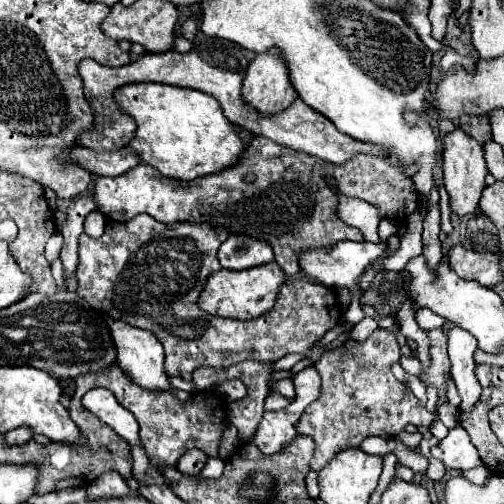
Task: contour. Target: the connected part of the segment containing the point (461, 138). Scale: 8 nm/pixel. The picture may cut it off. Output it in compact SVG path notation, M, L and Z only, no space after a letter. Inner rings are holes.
M456 126L450 134L446 134L442 142L444 142L444 150L442 150L444 186L446 186L446 192L450 194L450 208L460 216L472 214L486 186L484 178L488 174L488 168L484 160L484 146L480 146L478 140L472 140L472 136L468 136L460 126Z

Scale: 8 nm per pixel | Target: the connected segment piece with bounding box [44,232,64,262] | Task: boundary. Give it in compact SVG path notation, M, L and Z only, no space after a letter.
M54 232L52 236L50 236L50 240L48 240L48 244L46 244L46 258L48 258L48 262L52 262L54 258L58 258L58 254L60 254L60 248L62 248L62 236L60 236L60 232Z

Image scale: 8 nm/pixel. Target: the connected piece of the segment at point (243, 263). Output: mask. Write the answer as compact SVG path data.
M232 234L218 250L218 260L222 268L228 270L246 270L252 266L268 264L274 260L272 248L256 238L244 234Z

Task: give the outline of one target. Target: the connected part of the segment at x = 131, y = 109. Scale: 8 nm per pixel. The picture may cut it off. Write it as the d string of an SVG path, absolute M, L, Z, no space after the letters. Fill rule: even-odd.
M140 82L140 84L126 84L116 90L114 96L120 104L120 108L134 116L138 130L132 138L130 146L140 154L142 162L154 166L160 170L162 176L178 178L178 180L194 180L198 176L208 176L214 172L220 172L224 168L230 168L240 160L244 148L250 144L248 138L242 138L236 126L228 122L224 116L220 104L216 98L208 96L206 92L192 90L192 88L178 88L168 84L156 84L156 82Z

